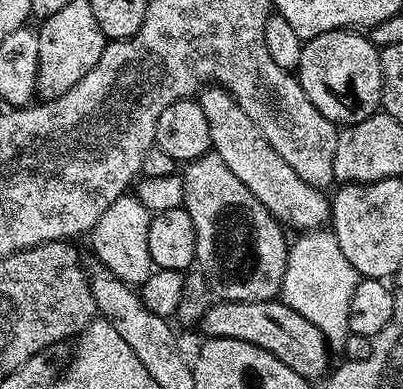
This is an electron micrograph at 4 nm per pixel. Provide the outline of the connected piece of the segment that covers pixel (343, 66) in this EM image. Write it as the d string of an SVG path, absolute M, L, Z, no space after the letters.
M334 29L304 44L297 76L313 107L336 127L346 127L380 112L383 100L383 59L380 46L359 31Z

